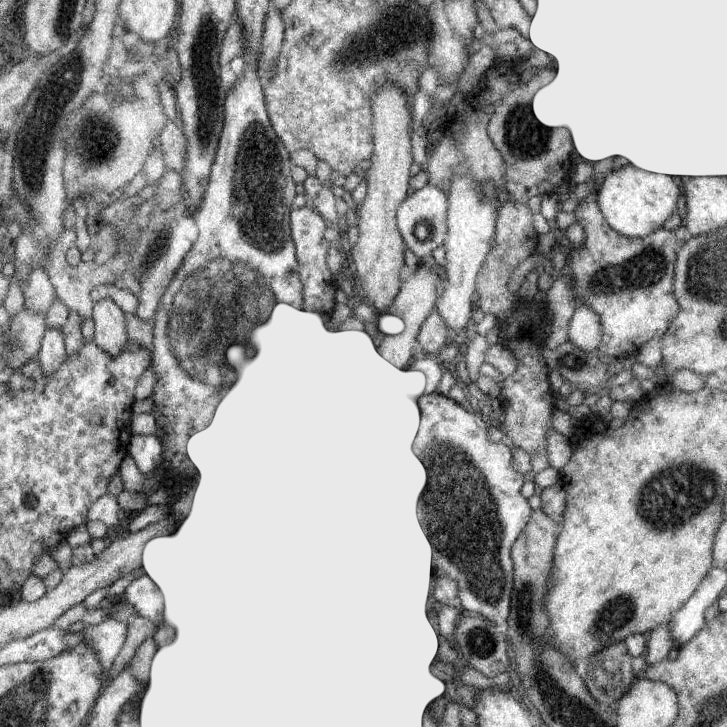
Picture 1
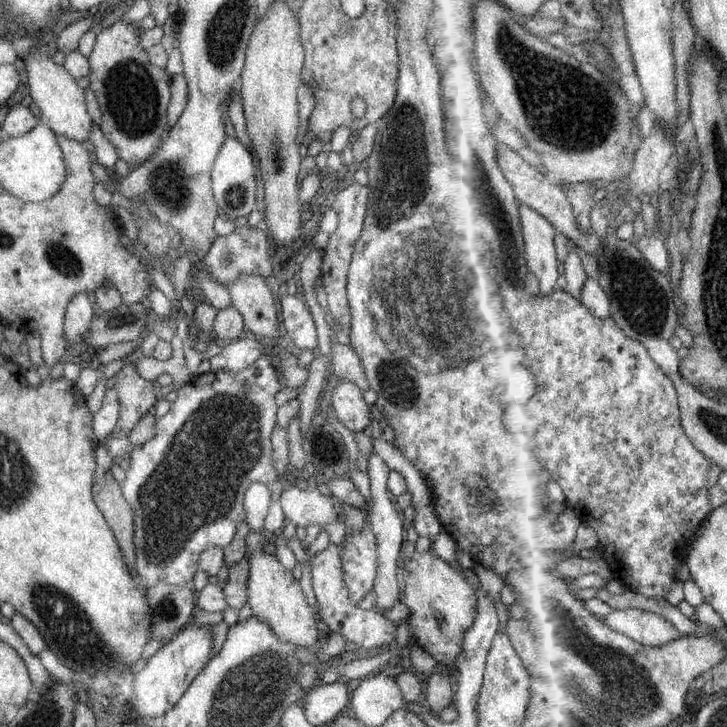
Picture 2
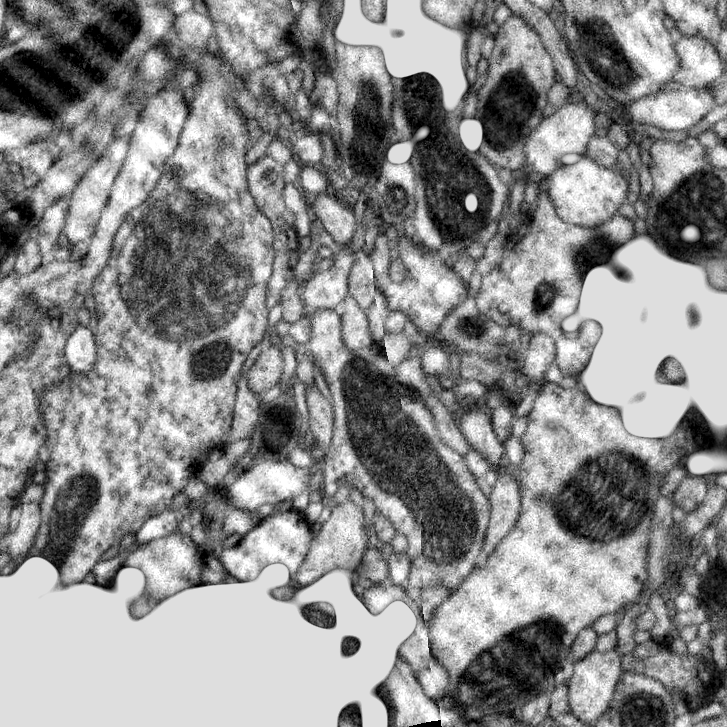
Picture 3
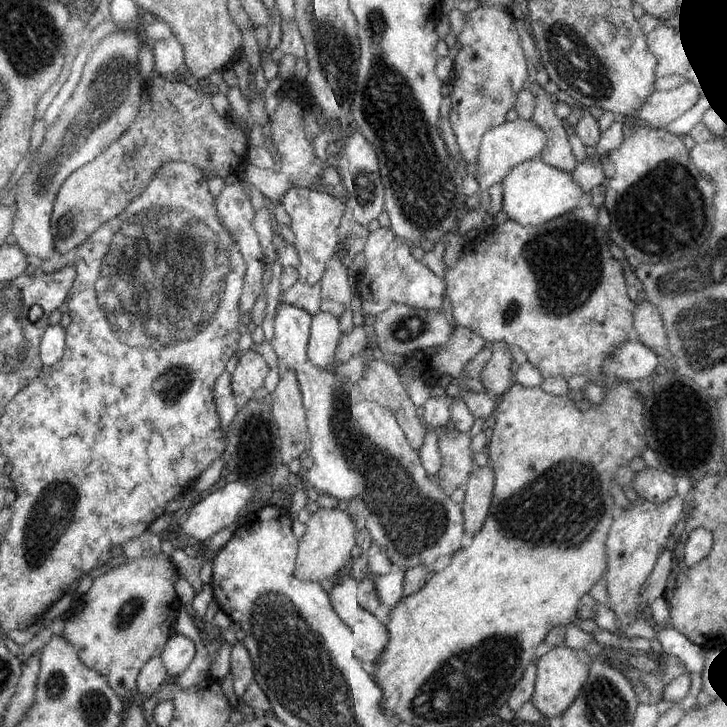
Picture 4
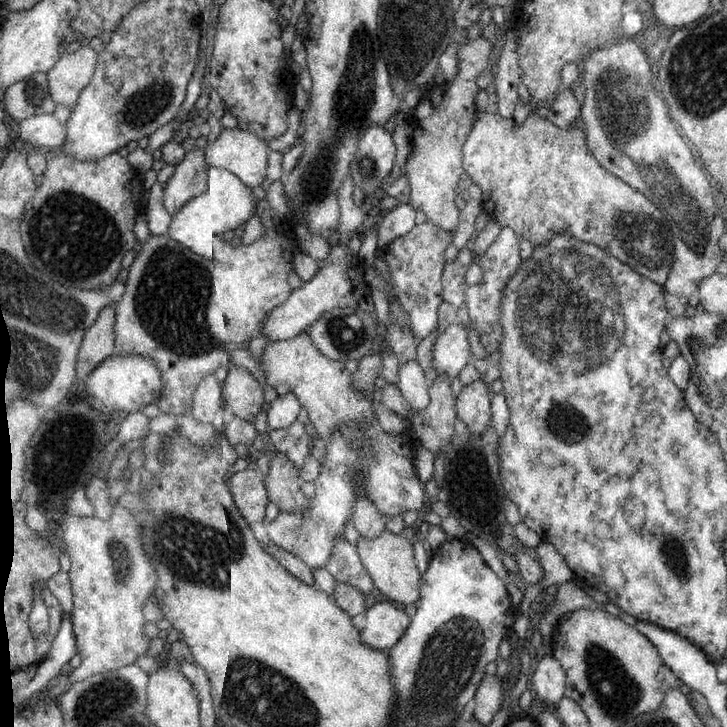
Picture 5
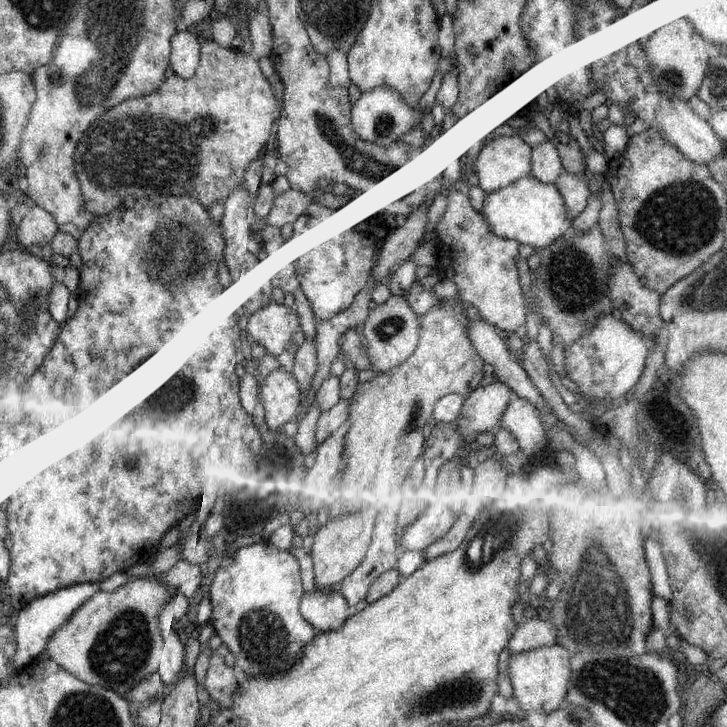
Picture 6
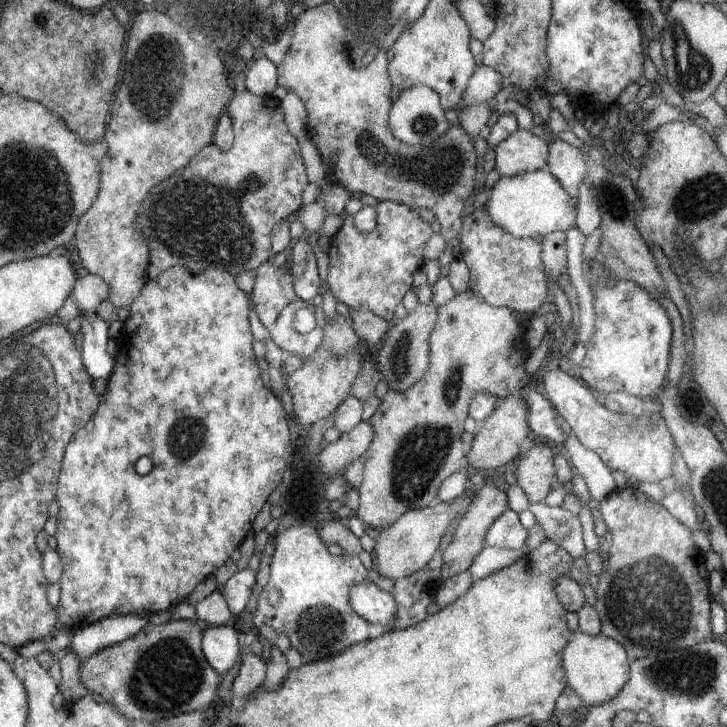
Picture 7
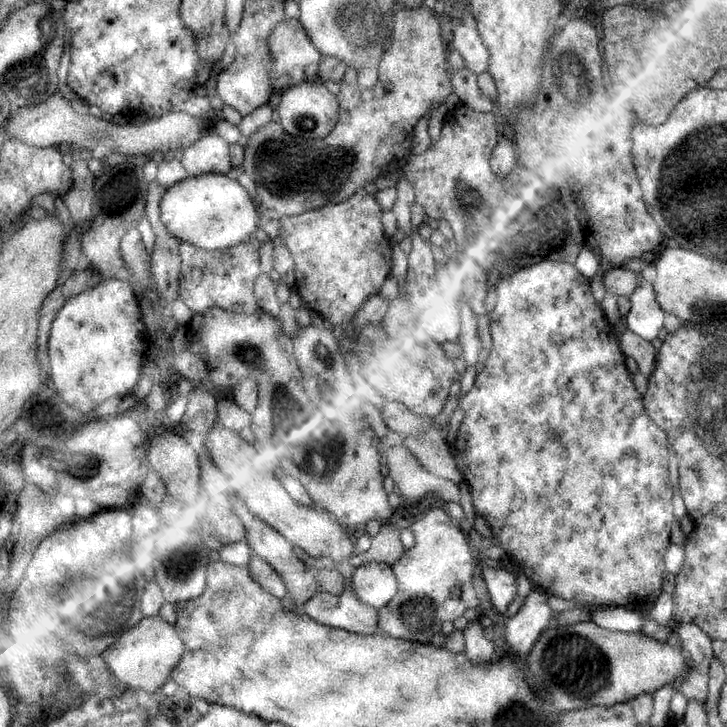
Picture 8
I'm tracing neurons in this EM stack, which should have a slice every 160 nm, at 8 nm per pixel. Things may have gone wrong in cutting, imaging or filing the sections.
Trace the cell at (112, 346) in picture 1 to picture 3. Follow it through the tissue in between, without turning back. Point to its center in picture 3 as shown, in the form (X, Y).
(89, 197)

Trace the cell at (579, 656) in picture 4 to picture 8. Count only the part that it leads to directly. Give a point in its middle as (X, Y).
(144, 659)

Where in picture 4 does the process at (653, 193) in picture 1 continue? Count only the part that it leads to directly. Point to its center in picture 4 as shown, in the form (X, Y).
(531, 193)

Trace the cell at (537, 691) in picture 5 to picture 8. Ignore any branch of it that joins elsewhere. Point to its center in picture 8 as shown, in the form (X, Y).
(522, 630)

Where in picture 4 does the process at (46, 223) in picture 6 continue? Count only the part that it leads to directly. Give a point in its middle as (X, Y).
(10, 262)

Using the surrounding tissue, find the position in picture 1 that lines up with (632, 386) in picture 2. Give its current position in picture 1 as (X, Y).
(17, 415)

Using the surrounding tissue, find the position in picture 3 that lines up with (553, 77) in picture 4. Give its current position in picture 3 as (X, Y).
(584, 76)

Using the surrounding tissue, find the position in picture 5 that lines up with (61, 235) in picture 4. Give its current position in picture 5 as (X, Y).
(669, 275)

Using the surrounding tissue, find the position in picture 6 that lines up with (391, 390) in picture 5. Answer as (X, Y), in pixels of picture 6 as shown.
(357, 389)

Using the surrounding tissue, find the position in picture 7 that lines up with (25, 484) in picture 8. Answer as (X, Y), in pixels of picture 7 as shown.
(694, 477)

